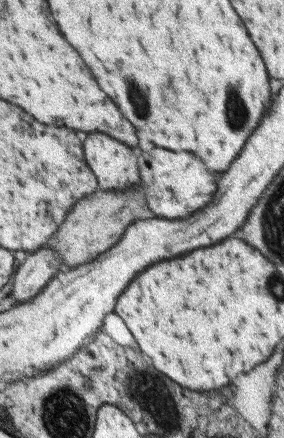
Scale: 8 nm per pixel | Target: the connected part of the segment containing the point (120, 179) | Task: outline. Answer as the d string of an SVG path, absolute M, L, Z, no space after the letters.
M86 135L85 159L97 177L97 190L124 191L140 184L140 166L130 148L109 135Z

